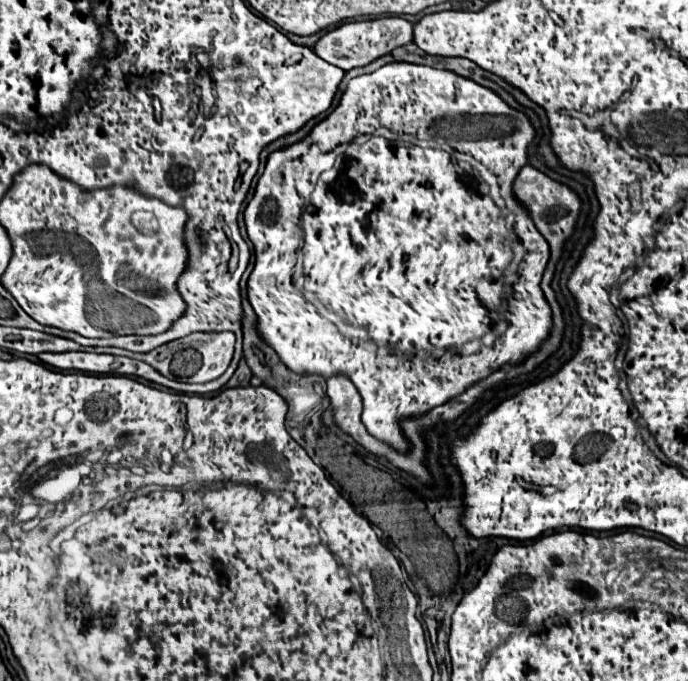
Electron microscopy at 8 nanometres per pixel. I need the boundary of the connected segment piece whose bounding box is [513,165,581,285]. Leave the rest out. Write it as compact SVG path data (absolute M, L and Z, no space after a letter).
M531 165L521 167L521 171L519 171L519 175L517 175L517 181L513 181L513 195L515 195L515 199L529 211L529 215L531 215L537 231L539 231L539 233L545 237L545 241L549 243L551 259L549 259L549 265L547 265L545 275L543 275L543 285L547 285L547 283L551 281L551 277L553 277L553 269L551 269L551 267L555 265L555 261L557 261L559 255L561 255L563 241L573 233L575 221L577 221L577 217L579 217L579 207L581 207L581 203L579 203L577 195L575 195L569 187L565 187L565 185L561 185L561 183L557 183L557 181L551 181L547 175L539 173L539 171L533 169Z

